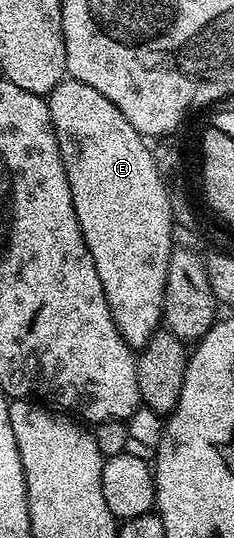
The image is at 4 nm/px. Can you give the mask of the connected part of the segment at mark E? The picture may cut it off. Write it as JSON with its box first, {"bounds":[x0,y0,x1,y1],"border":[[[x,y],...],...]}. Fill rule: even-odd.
{"bounds":[48,80,176,351],"border":[[[62,80],[48,94],[48,104],[56,143],[60,147],[72,191],[72,203],[76,207],[76,219],[80,223],[84,243],[96,263],[96,275],[100,275],[100,287],[104,287],[110,314],[127,345],[135,351],[141,350],[163,324],[164,287],[170,254],[176,245],[174,217],[170,214],[168,195],[162,176],[158,174],[151,146],[147,138],[138,133],[124,115],[120,115],[116,103],[104,99],[104,95],[100,95],[96,87],[88,87],[88,83]]]}

